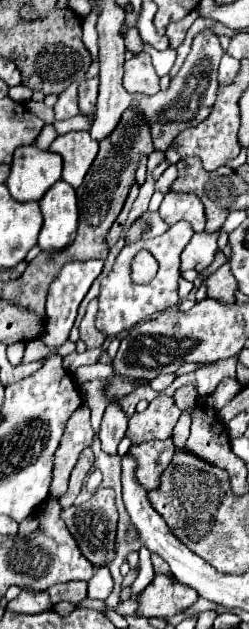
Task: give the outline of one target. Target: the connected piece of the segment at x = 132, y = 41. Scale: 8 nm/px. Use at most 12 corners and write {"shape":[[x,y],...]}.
{"shape":[[136,28],[126,34],[126,48],[136,56],[144,52]]}

